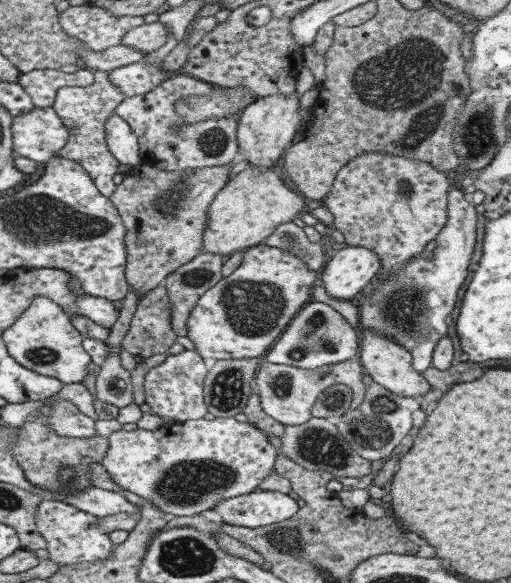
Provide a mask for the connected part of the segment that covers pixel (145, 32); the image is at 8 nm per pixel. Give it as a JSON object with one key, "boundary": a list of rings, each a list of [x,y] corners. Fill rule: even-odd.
{"boundary":[[[156,21],[154,23],[141,23],[131,28],[120,39],[119,44],[135,48],[140,52],[151,53],[160,48],[166,40],[164,24]]]}

